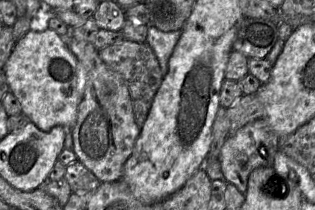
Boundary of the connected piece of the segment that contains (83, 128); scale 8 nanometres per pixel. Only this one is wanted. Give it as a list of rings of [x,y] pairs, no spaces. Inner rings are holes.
[[[66,38],[66,45],[85,70],[85,89],[79,104],[76,123],[71,127],[73,151],[77,161],[101,182],[122,179],[124,165],[131,156],[141,129],[135,122],[133,103],[124,79],[112,71],[99,57],[94,45],[87,41]]]

